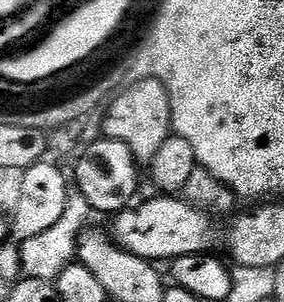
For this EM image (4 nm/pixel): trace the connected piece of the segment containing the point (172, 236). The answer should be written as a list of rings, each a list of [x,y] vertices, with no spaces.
[[[156,196],[150,202],[134,205],[128,210],[122,210],[120,214],[112,219],[113,230],[111,237],[118,246],[123,247],[127,252],[131,252],[140,258],[147,258],[150,262],[160,263],[160,258],[172,260],[182,258],[188,254],[203,254],[214,249],[217,242],[217,230],[213,227],[214,219],[198,206],[193,206],[180,196]]]

